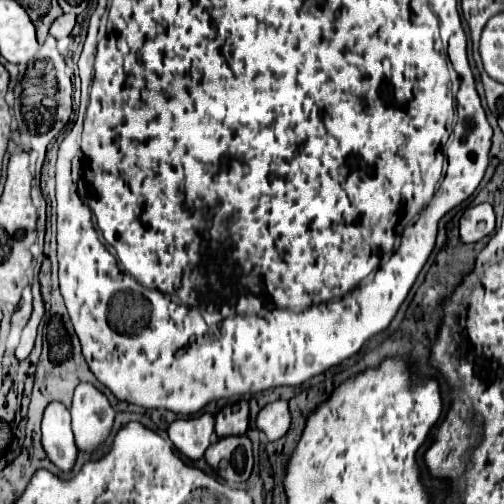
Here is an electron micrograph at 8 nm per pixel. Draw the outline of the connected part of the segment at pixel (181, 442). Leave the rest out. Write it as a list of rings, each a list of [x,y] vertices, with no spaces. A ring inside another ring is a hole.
[[[201,414],[199,418],[179,418],[169,426],[169,438],[179,452],[191,460],[199,460],[207,446],[215,440],[213,414]]]

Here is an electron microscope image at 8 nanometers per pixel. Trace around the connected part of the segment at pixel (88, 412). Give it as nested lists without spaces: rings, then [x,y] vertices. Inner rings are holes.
[[[83,382],[75,388],[71,416],[77,448],[93,452],[109,436],[115,410],[103,392],[99,392],[93,384]]]

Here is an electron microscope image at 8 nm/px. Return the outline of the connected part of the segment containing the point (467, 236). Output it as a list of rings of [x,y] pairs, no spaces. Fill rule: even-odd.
[[[479,204],[467,208],[459,220],[459,238],[465,244],[473,244],[495,230],[495,212],[491,204]]]

